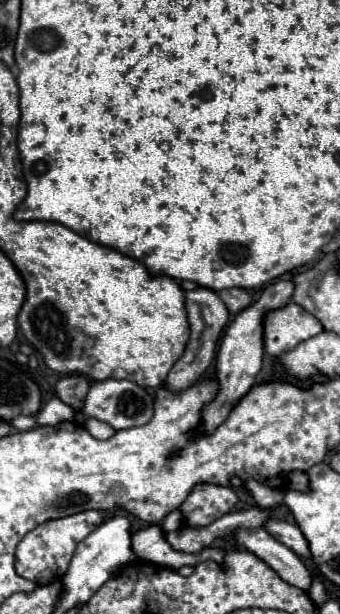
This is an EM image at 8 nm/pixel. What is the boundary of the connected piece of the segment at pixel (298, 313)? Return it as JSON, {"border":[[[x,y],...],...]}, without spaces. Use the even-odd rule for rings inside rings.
{"border":[[[294,302],[264,314],[264,352],[278,356],[322,332],[322,324]]]}

